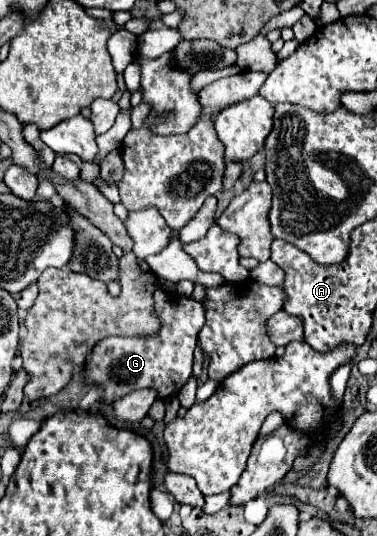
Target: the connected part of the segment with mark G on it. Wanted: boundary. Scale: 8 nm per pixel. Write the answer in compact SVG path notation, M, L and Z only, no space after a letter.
M155 291L155 317L161 321L161 329L155 335L145 337L107 337L93 349L93 359L87 363L87 381L105 387L103 401L113 403L123 395L153 387L161 399L173 397L191 377L193 351L197 347L197 335L205 323L203 305L191 297L175 297L165 291Z

